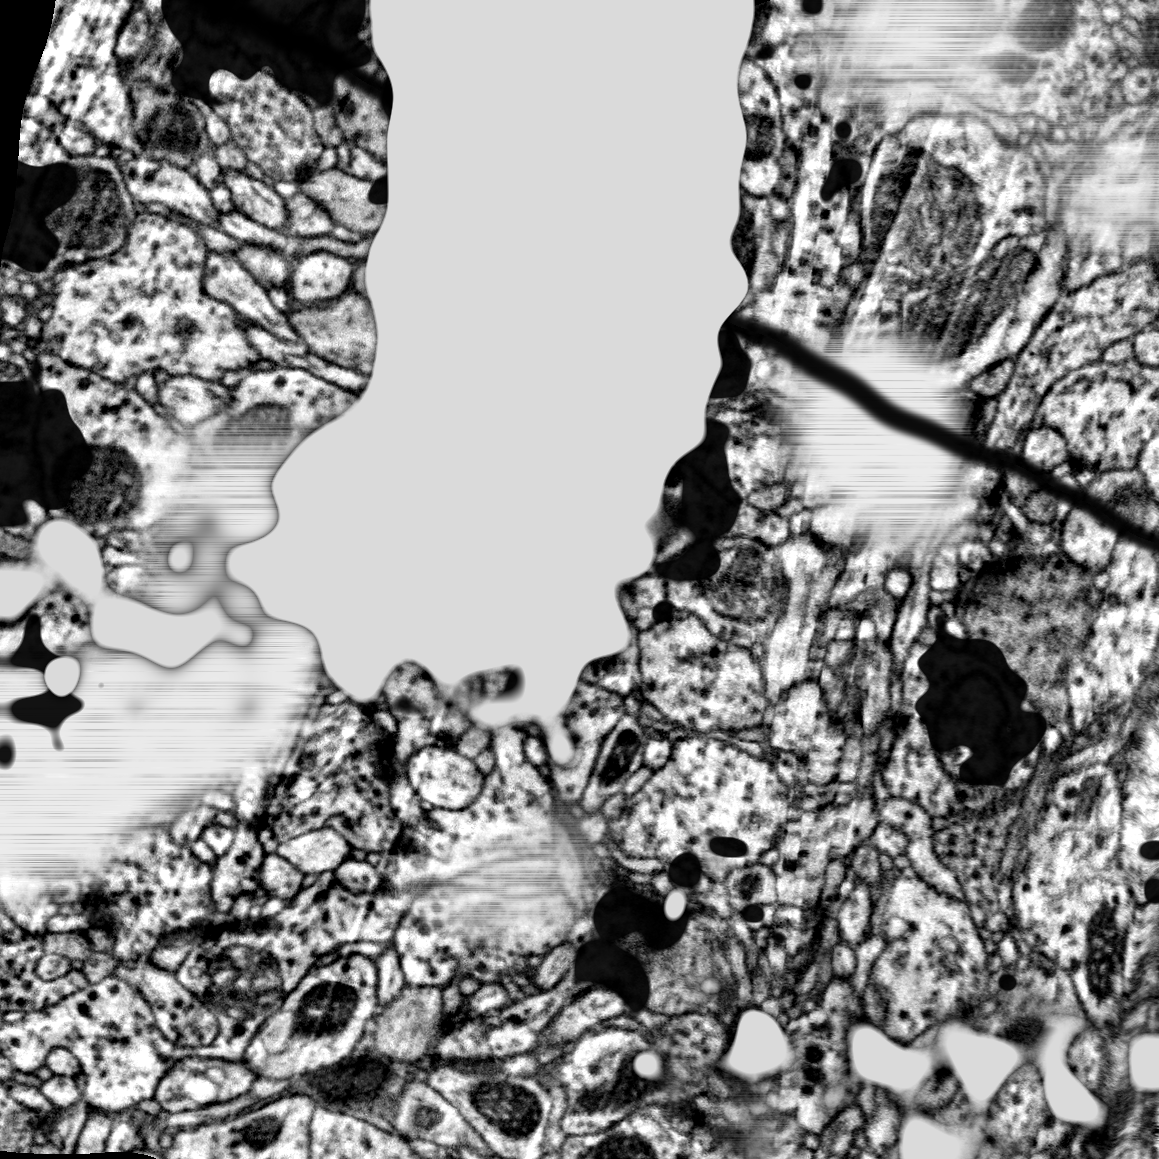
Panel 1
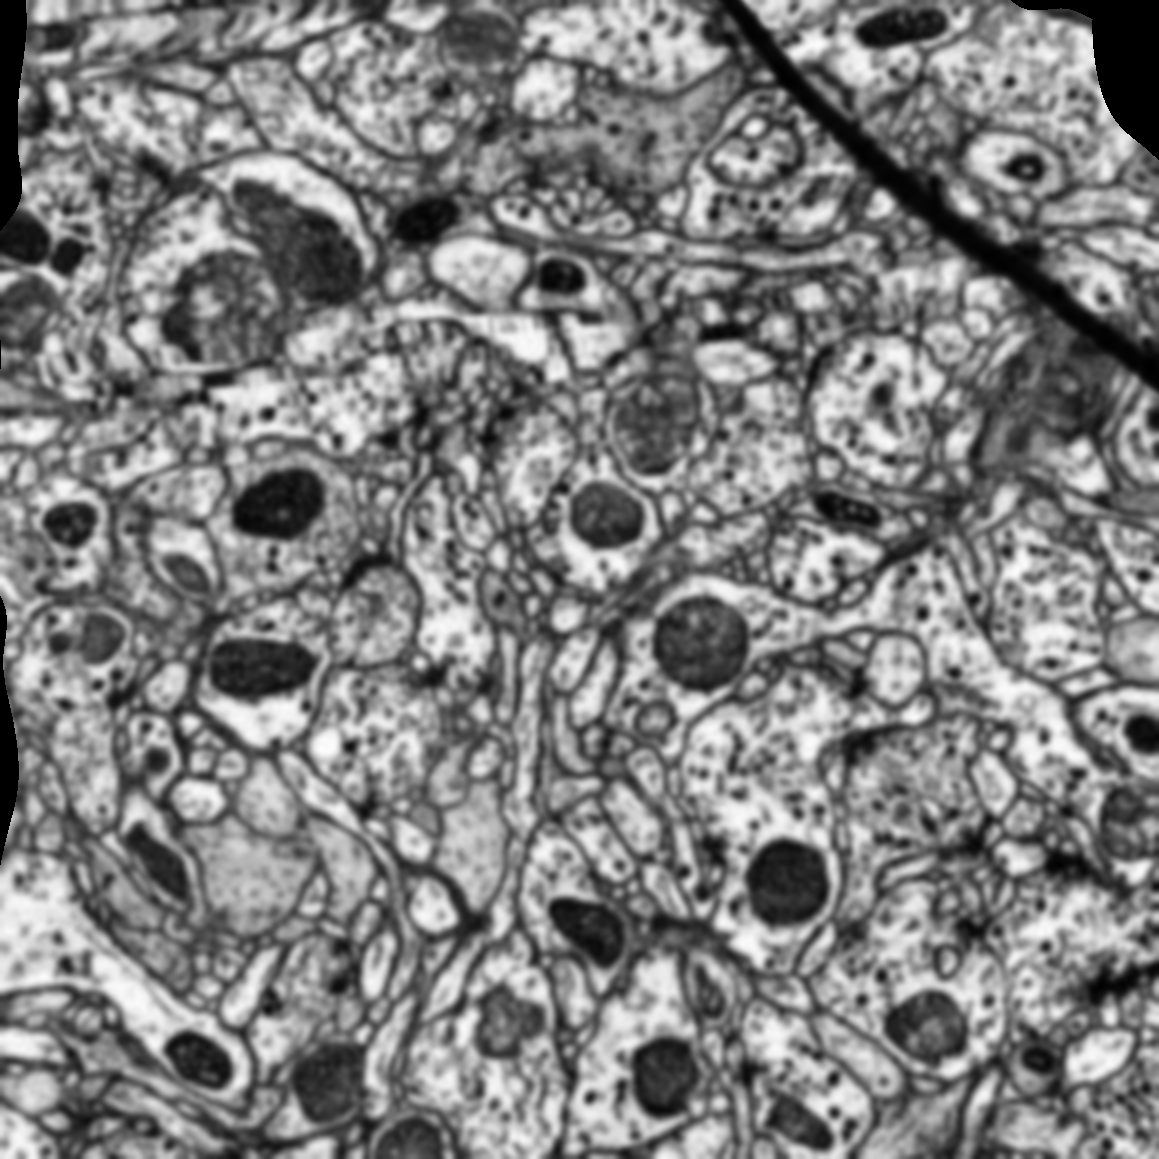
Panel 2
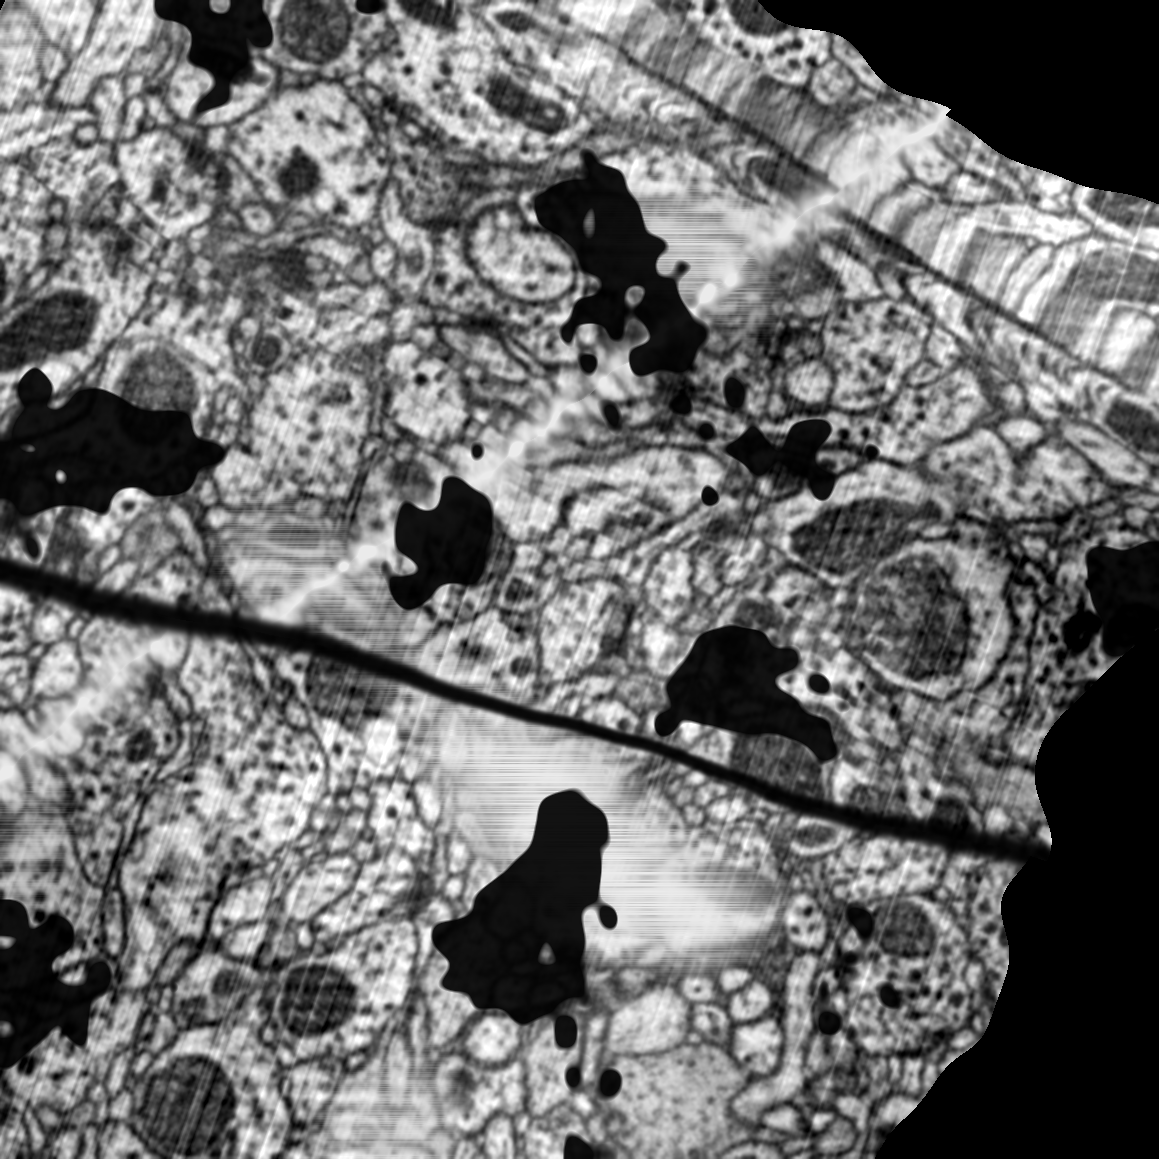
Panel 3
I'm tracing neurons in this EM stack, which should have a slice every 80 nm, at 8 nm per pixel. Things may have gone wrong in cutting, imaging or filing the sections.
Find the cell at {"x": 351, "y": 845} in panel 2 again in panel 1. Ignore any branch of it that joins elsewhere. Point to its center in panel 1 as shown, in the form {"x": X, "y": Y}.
{"x": 368, "y": 208}

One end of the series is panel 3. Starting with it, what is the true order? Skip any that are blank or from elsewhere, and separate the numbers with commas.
3, 1, 2

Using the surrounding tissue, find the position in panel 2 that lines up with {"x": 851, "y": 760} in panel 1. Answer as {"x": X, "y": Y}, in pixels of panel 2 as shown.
{"x": 805, "y": 274}

